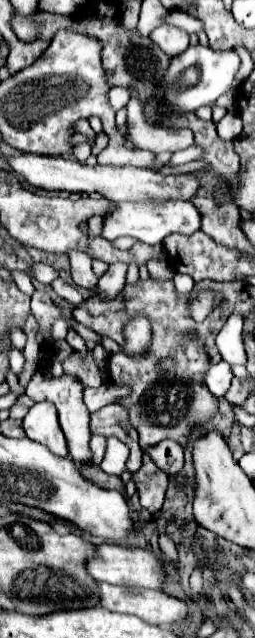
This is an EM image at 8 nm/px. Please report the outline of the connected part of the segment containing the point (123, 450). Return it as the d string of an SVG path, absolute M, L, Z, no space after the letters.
M109 438L107 440L107 452L105 452L105 458L101 462L101 470L105 470L107 474L121 476L121 472L125 470L127 456L129 456L129 448L121 440Z

